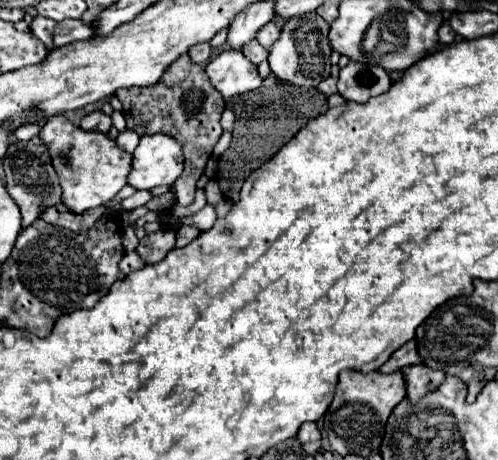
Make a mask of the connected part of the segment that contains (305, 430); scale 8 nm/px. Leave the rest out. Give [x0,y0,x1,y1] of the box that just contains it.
[298,422,320,444]

